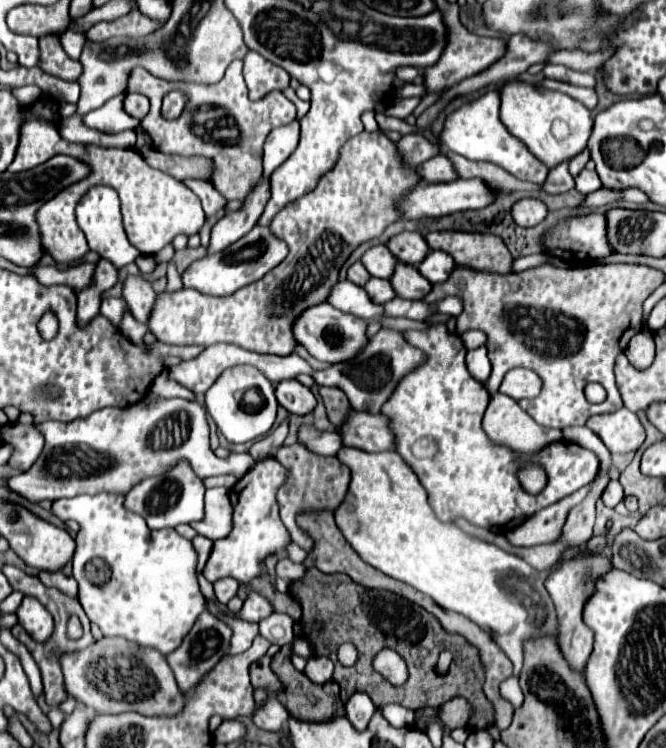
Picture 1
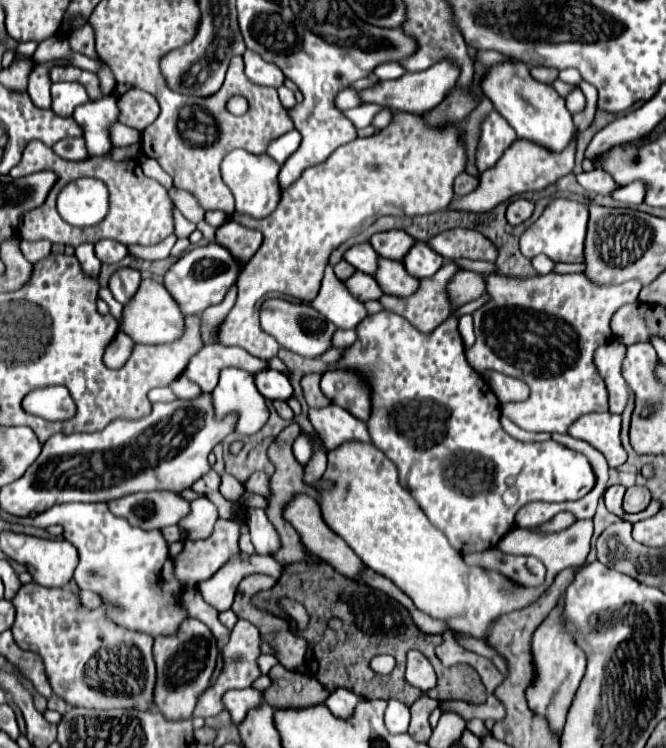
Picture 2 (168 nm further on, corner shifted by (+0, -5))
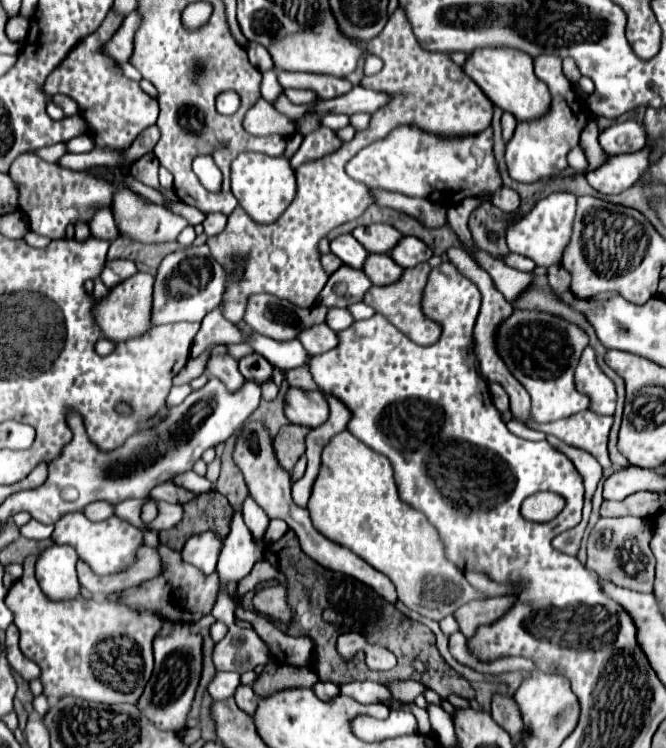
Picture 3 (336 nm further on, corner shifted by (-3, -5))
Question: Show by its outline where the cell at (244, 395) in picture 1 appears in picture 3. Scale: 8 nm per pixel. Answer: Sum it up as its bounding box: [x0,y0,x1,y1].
[207,356,245,392]

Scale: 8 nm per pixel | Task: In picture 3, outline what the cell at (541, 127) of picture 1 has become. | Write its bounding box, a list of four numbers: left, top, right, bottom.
[463,48,551,122]

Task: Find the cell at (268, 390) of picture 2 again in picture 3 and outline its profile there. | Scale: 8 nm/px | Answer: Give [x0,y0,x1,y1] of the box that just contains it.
[239,354,273,384]

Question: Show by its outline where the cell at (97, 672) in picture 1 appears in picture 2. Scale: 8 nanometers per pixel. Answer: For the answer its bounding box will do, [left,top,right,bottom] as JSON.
[12,584,156,710]

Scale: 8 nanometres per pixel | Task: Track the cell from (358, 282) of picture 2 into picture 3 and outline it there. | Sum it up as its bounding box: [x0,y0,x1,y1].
[319,266,373,308]

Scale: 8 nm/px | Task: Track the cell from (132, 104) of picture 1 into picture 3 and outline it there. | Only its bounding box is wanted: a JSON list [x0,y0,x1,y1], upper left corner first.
[45,12,159,150]

